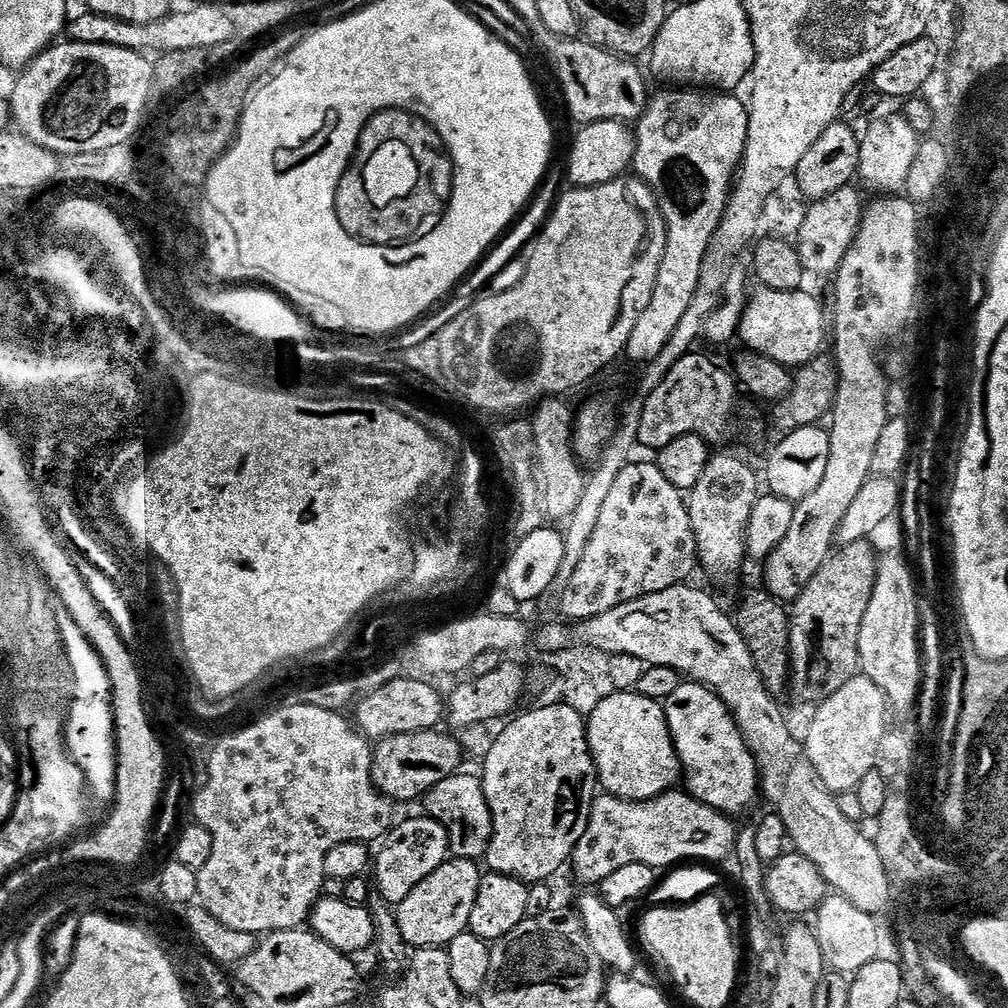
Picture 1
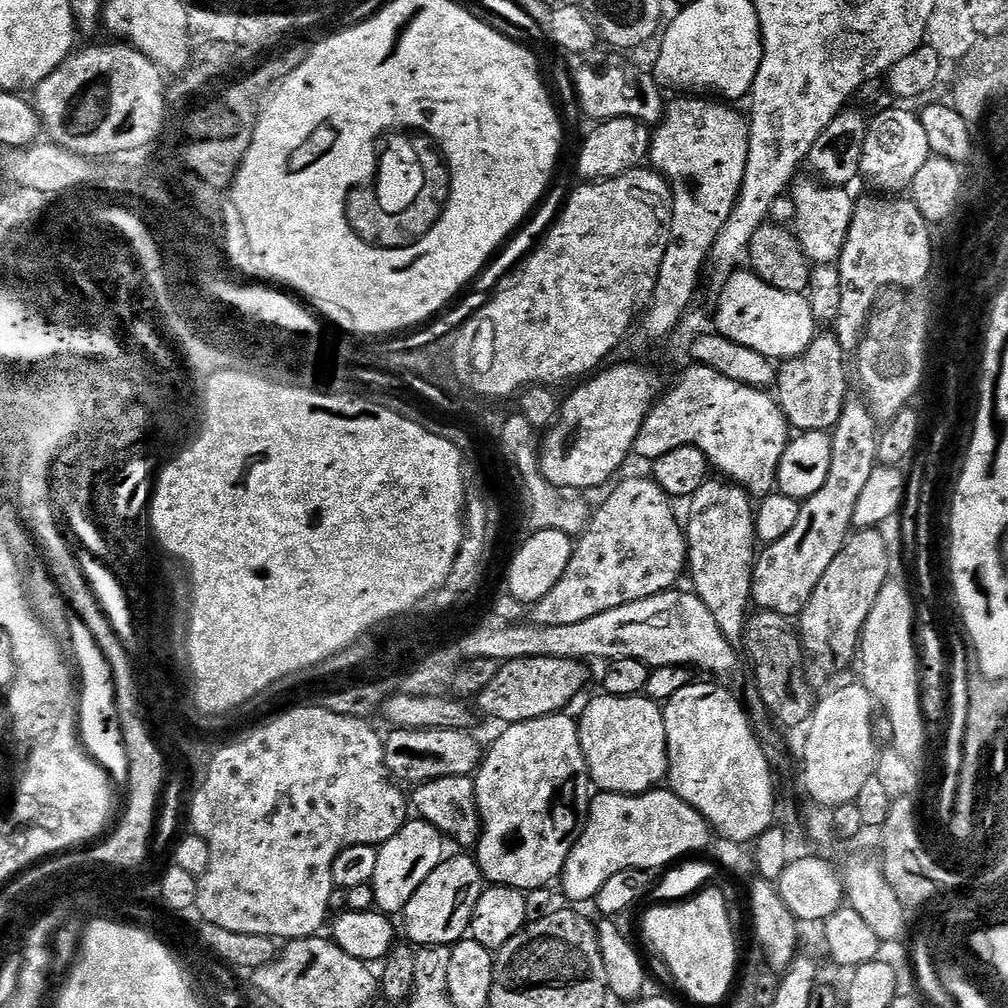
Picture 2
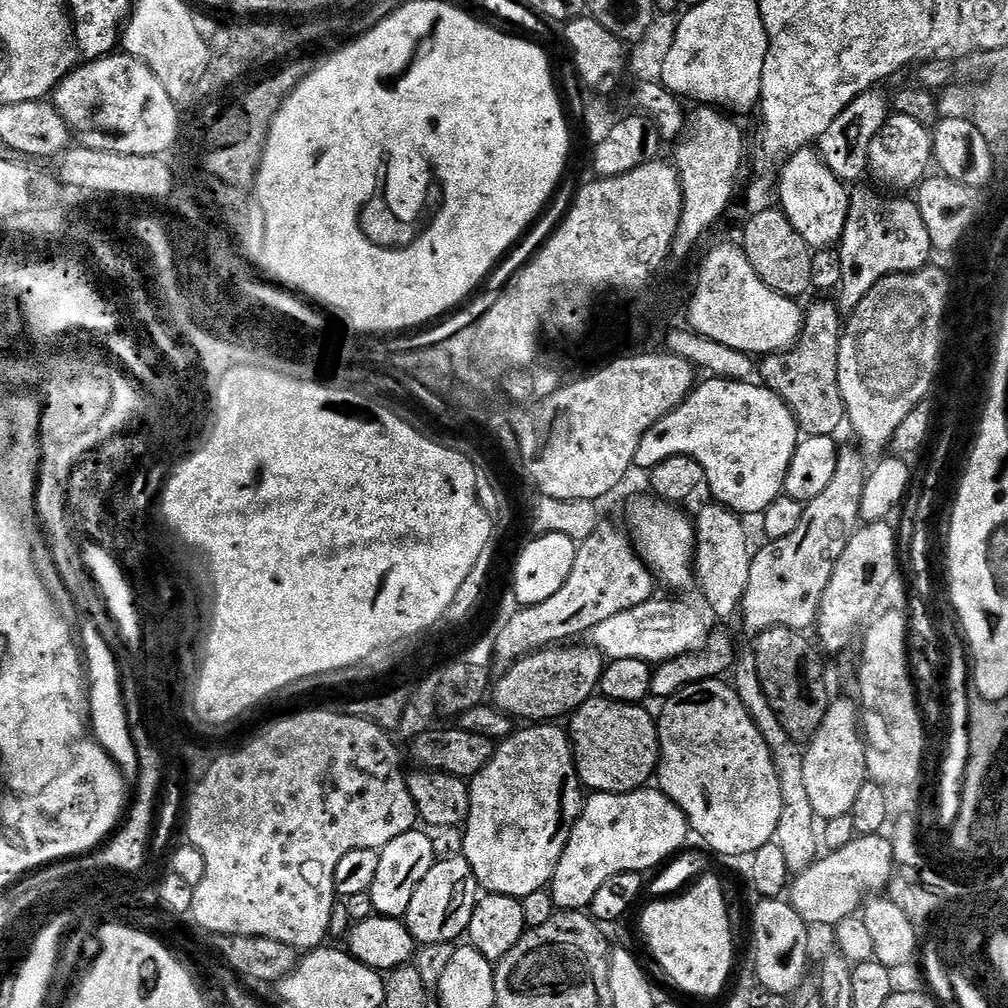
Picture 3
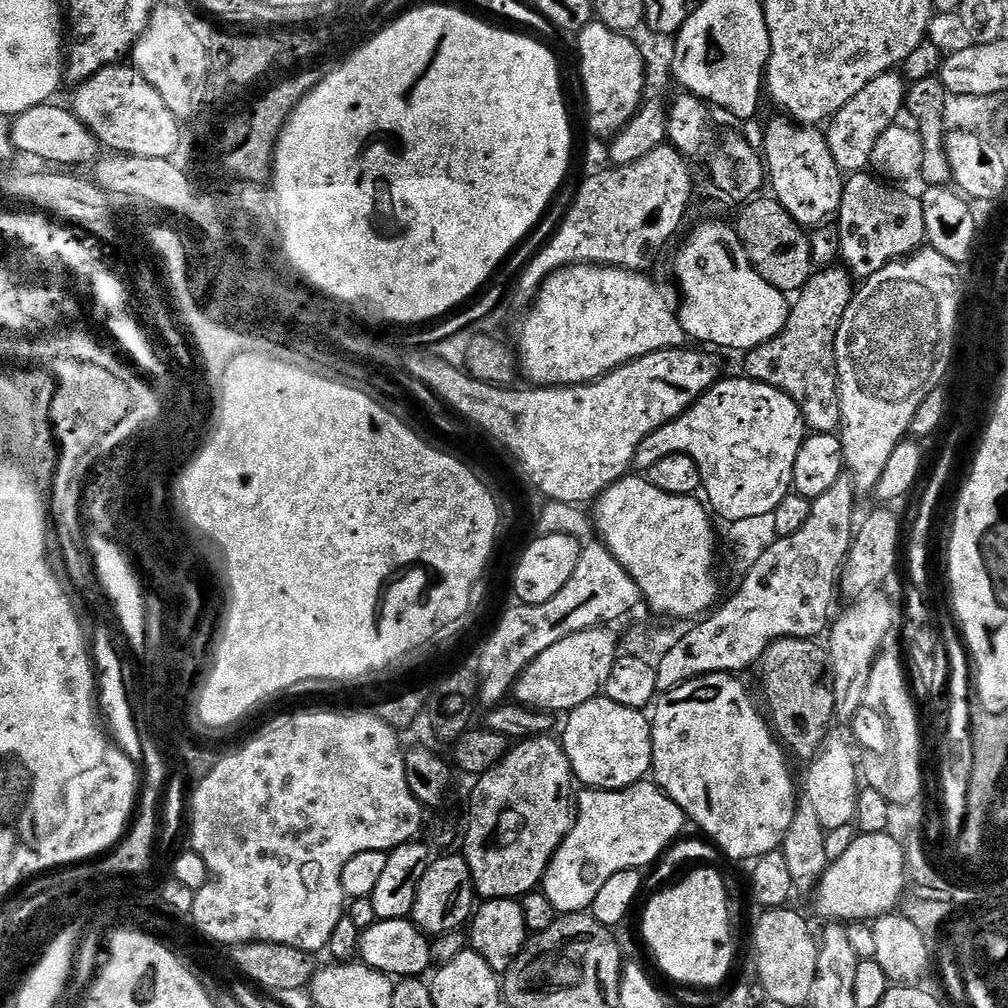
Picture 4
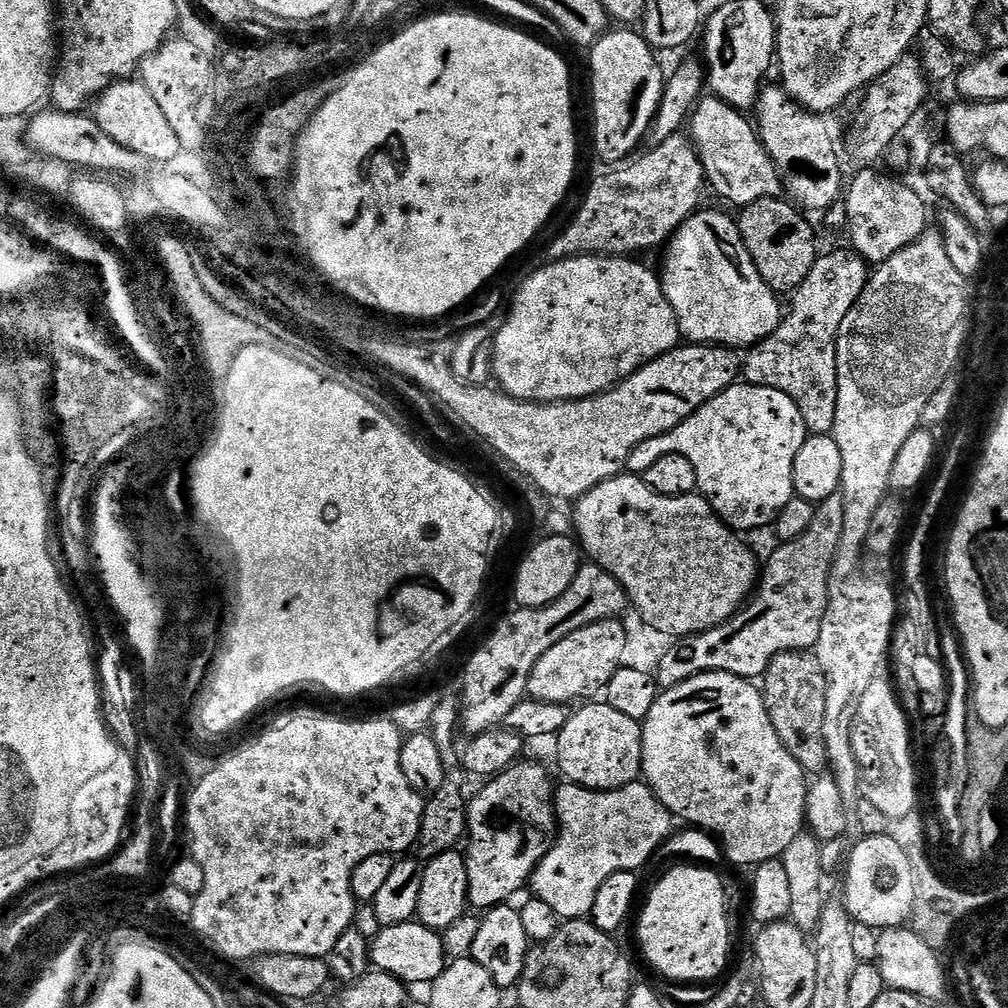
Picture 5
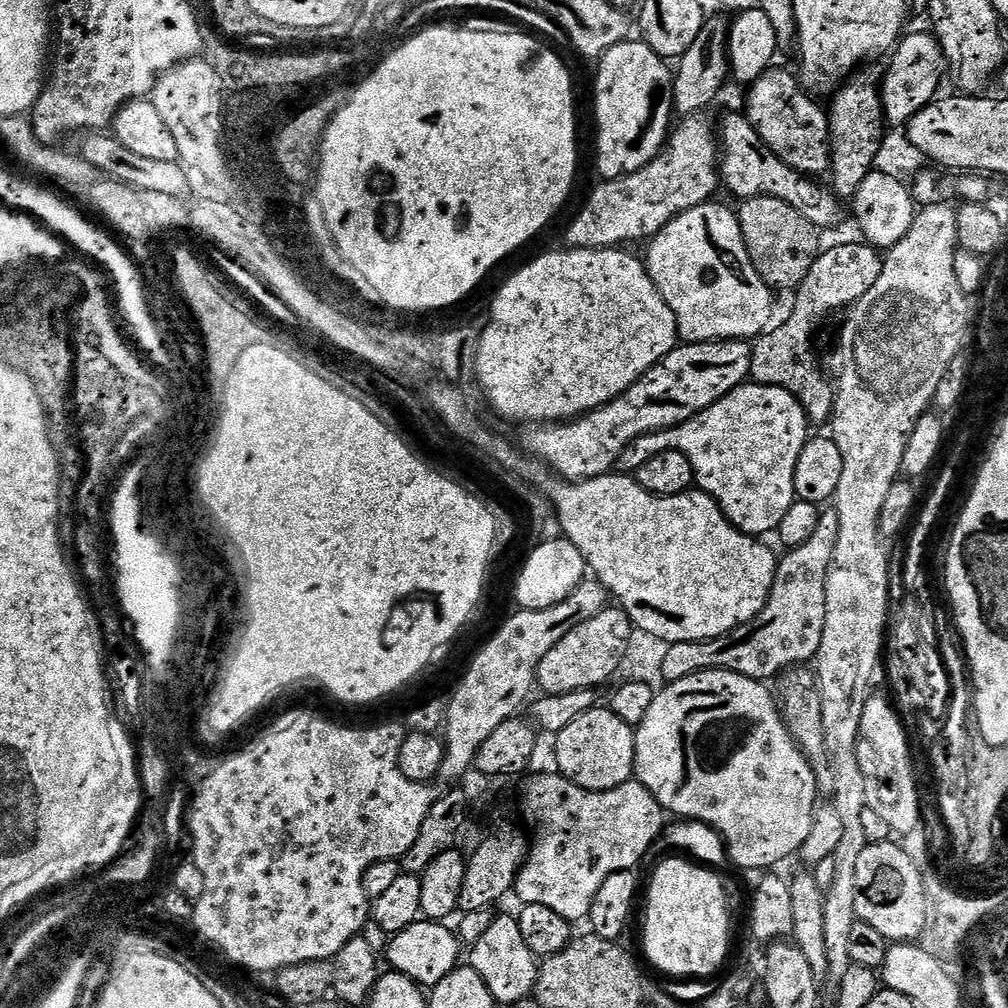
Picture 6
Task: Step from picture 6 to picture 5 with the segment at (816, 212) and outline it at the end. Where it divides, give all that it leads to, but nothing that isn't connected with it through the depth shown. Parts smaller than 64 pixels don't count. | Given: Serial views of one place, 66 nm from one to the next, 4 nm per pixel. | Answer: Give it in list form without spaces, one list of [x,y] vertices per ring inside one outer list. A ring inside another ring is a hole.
[[[713,94],[701,96],[686,125],[700,161],[704,167],[707,187],[712,188],[736,210],[750,206],[759,199],[779,197],[782,192],[780,171],[760,140],[759,131],[751,119]]]

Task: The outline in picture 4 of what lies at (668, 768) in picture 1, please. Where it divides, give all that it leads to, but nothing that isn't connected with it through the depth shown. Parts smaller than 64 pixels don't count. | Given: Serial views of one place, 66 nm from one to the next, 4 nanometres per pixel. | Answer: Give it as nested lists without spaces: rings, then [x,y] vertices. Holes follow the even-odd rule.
[[[603,694],[567,713],[562,735],[562,747],[572,767],[573,777],[584,783],[585,789],[613,792],[641,783],[652,771],[652,722],[641,709],[618,706]]]

